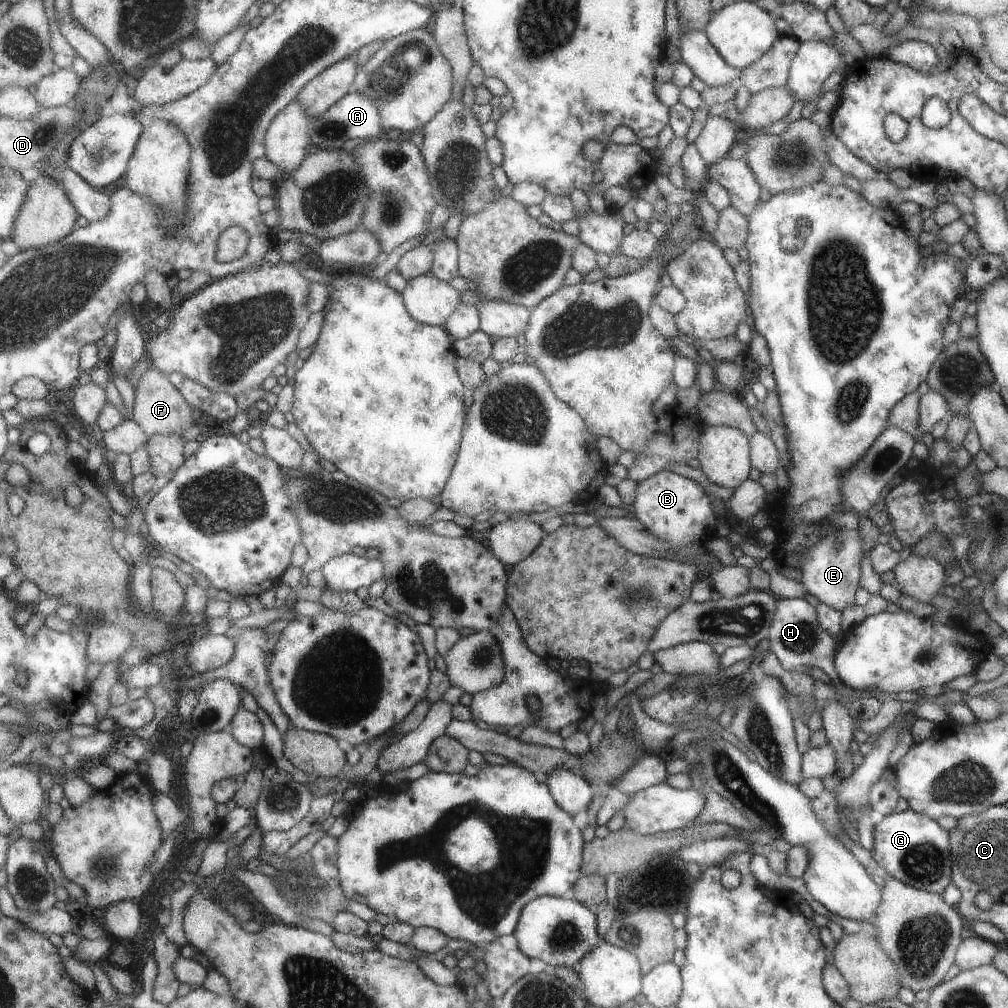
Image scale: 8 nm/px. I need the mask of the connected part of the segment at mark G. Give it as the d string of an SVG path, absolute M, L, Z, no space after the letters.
M909 809L892 812L873 826L872 837L871 858L891 878L940 895L950 884L950 833L937 825L936 820Z

